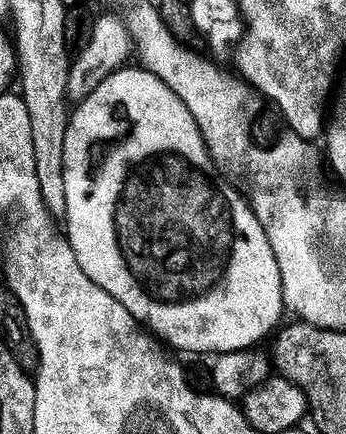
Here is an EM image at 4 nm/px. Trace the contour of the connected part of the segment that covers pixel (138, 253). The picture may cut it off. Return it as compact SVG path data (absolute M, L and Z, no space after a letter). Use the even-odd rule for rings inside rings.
M135 64L124 65L122 68L112 72L109 76L105 76L105 80L101 80L101 84L97 84L97 88L93 88L93 92L89 92L89 96L86 100L78 103L77 108L70 111L67 120L67 131L65 132L63 175L65 176L65 223L67 222L65 237L67 243L73 248L73 256L77 256L77 264L81 264L81 272L85 272L85 276L89 276L89 280L93 280L93 284L105 288L105 292L109 292L109 296L113 296L113 300L120 302L127 311L140 322L140 324L146 327L150 333L162 339L168 347L174 348L174 346L176 346L177 349L188 350L191 354L211 354L210 356L218 356L225 352L229 352L230 350L246 350L254 347L259 343L257 341L263 337L266 339L268 335L280 325L281 319L279 319L279 317L281 317L282 314L285 314L283 289L281 288L281 274L277 268L277 258L273 256L273 248L269 248L269 238L265 236L265 232L261 228L257 216L253 216L251 203L247 201L246 197L244 197L244 195L240 193L226 177L224 177L219 167L215 165L210 152L207 150L205 140L201 136L201 132L197 128L197 124L189 112L189 108L185 108L183 101L177 97L176 94L160 80L160 78L153 76L153 72L144 70Z

